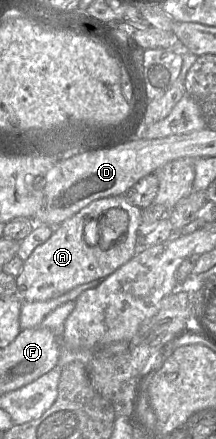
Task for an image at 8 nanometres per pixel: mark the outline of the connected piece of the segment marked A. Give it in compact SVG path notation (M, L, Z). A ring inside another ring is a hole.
M126 195L100 198L91 202L78 213L54 227L51 237L43 244L37 246L31 255L23 263L20 274L16 277L17 293L22 301L37 302L47 301L72 290L73 288L97 280L106 278L122 265L129 262L139 250L139 227L142 222L142 209L130 203ZM111 208L122 209L128 214L128 229L124 238L109 249L102 249L99 242L95 246L88 245L84 240L84 227L92 219L97 219L100 224L102 215Z

